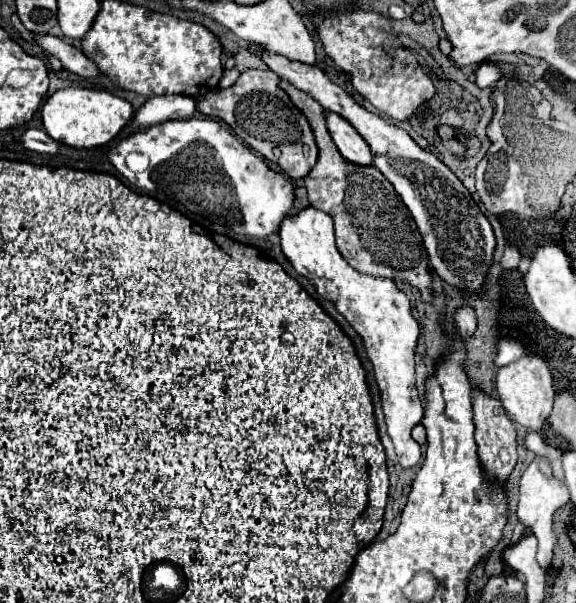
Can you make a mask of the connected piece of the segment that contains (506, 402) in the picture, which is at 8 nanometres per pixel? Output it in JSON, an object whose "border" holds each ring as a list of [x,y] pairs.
{"border":[[[523,356],[521,360],[503,366],[497,374],[497,392],[499,392],[499,398],[501,398],[501,404],[503,404],[505,412],[509,414],[509,418],[515,424],[531,428],[539,434],[543,432],[543,428],[547,424],[547,418],[553,410],[555,390],[553,390],[551,372],[549,372],[547,364],[541,358]]]}

